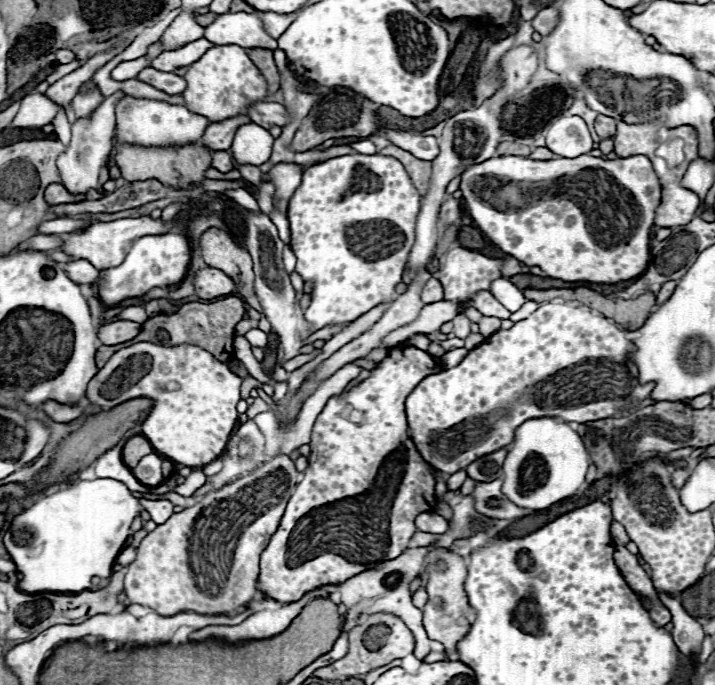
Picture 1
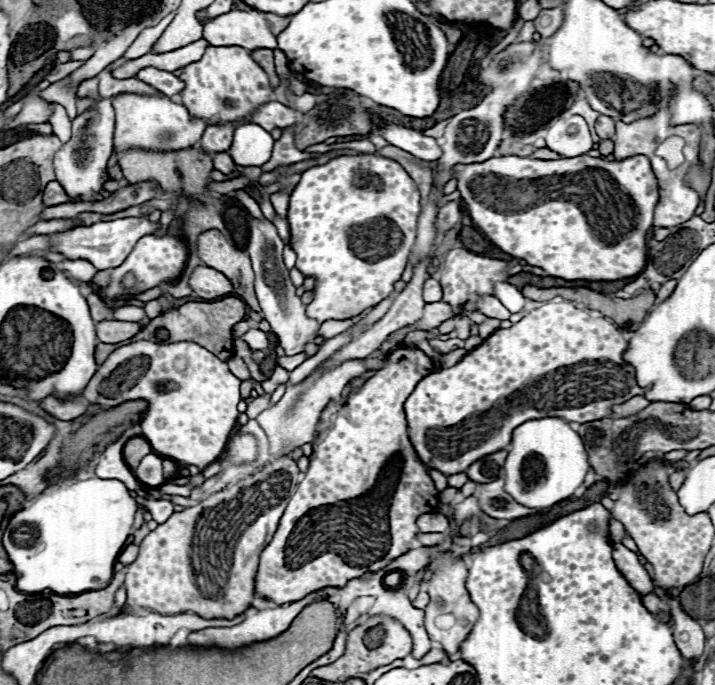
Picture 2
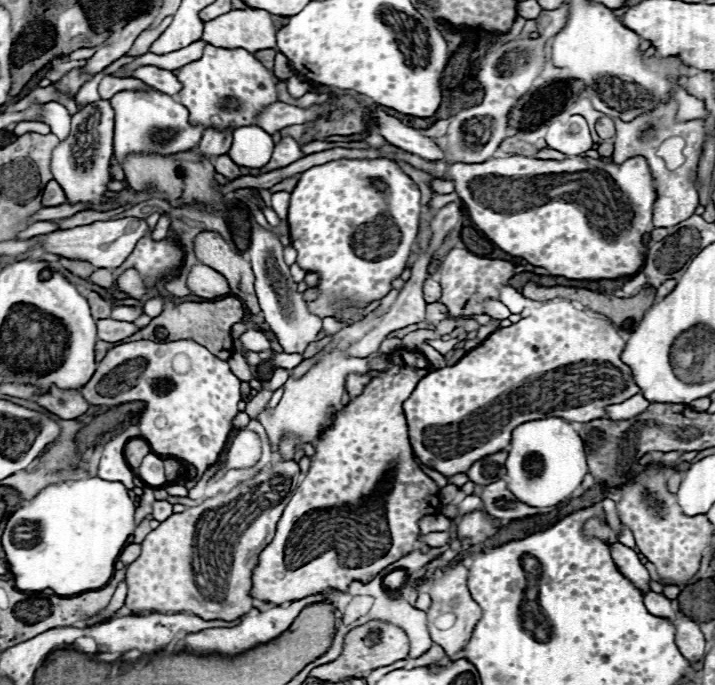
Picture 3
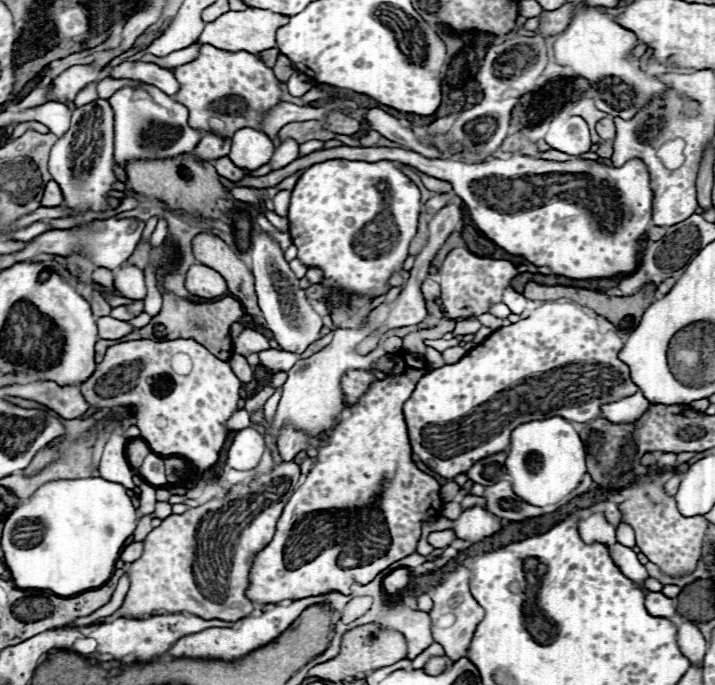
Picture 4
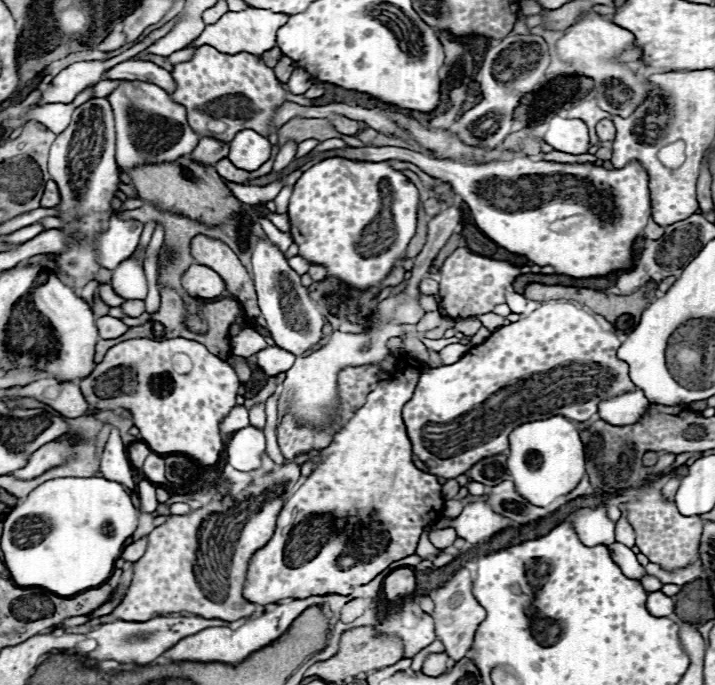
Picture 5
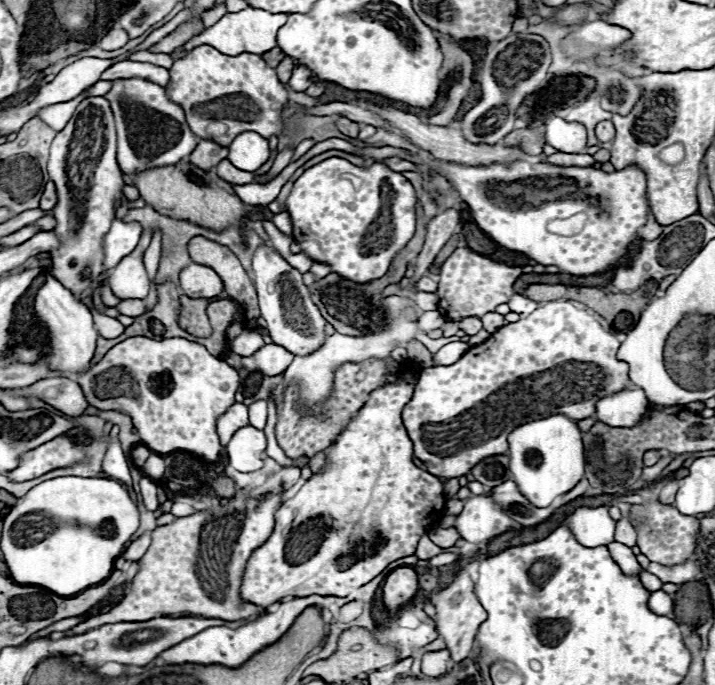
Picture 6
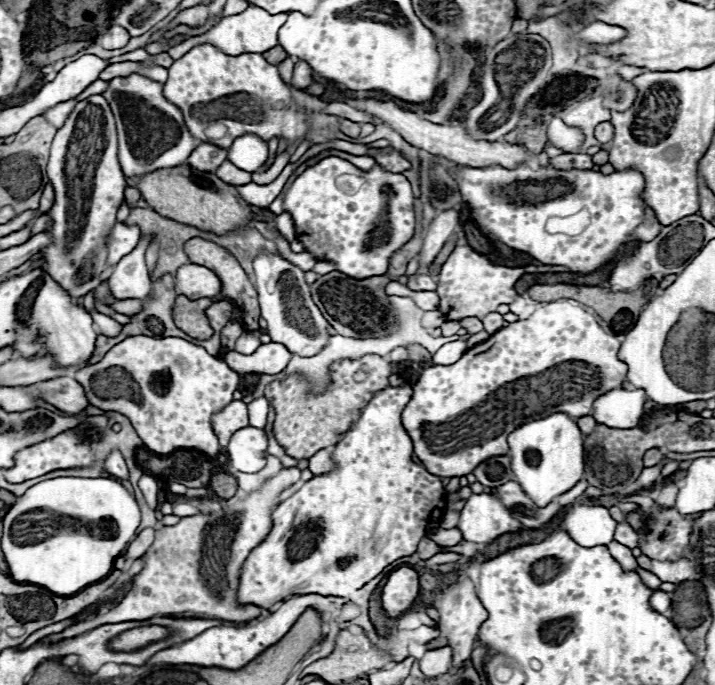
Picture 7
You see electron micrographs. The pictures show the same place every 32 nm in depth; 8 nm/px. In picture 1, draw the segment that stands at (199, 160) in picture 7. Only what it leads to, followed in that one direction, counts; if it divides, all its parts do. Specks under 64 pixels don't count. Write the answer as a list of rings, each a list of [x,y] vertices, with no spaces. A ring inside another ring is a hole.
[[[236,116],[236,118],[230,118],[230,120],[222,120],[222,122],[214,122],[206,128],[204,136],[202,136],[202,144],[212,150],[212,152],[218,152],[218,150],[228,150],[230,144],[232,144],[232,138],[238,130],[238,126],[242,124],[250,124],[252,120],[248,116]]]

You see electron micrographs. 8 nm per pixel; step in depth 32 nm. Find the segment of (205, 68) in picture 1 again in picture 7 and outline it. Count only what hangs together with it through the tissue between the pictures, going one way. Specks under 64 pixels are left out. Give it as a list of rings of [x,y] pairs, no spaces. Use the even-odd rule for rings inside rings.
[[[198,44],[168,68],[168,80],[164,84],[164,98],[172,100],[172,104],[176,104],[182,110],[184,124],[188,126],[188,130],[192,132],[192,136],[196,140],[200,140],[200,142],[208,140],[210,144],[216,144],[218,148],[224,148],[224,150],[230,150],[232,142],[244,134],[256,134],[264,142],[268,142],[272,138],[286,138],[292,144],[292,142],[304,138],[310,130],[308,122],[310,122],[312,112],[308,112],[306,108],[300,108],[292,100],[290,86],[286,82],[282,82],[282,78],[278,74],[278,66],[268,64],[262,54],[244,52],[240,56],[228,56],[212,44]],[[212,122],[218,122],[226,128],[222,138],[210,140],[210,124]]]

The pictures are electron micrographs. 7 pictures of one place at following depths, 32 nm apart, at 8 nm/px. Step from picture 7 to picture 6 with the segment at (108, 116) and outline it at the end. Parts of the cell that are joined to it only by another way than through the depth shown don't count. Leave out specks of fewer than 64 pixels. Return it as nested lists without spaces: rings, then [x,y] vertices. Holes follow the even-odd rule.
[[[90,96],[78,104],[68,124],[56,134],[50,160],[48,176],[56,186],[58,202],[52,208],[56,218],[56,236],[60,246],[46,252],[50,260],[50,274],[64,284],[74,296],[84,290],[98,286],[98,276],[104,268],[104,232],[116,218],[116,206],[122,200],[122,172],[116,162],[116,130],[112,110],[104,96]]]

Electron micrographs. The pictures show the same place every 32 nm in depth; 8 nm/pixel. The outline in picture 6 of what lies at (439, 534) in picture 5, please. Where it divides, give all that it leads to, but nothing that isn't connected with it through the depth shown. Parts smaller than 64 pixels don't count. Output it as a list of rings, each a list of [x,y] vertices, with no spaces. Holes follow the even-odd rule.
[[[434,528],[428,532],[428,536],[440,548],[450,548],[460,540],[460,534],[456,532],[456,528]]]

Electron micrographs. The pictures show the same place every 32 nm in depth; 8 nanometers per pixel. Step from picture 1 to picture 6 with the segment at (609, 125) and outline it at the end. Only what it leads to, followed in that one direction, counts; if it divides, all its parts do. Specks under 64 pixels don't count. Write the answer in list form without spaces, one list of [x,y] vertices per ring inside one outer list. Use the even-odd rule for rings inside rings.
[[[604,120],[596,126],[596,138],[600,142],[610,142],[614,138],[614,126],[612,126],[610,120]]]

